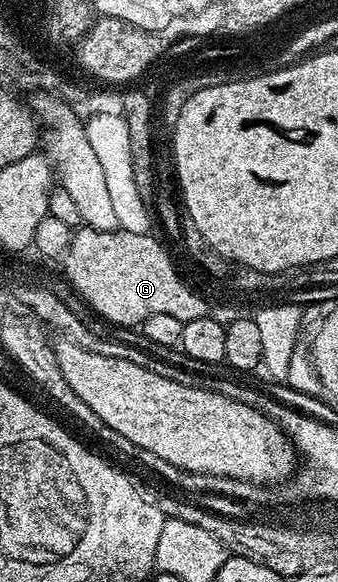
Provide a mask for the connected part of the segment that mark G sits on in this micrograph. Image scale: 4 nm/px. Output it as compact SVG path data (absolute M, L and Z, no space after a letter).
M81 226L70 235L63 263L64 279L81 296L94 317L100 317L109 326L115 324L122 329L132 329L151 318L151 314L171 314L183 321L194 320L203 318L210 311L208 302L195 289L185 285L186 277L178 271L170 249L164 243L161 245L153 234L124 230L104 232Z

